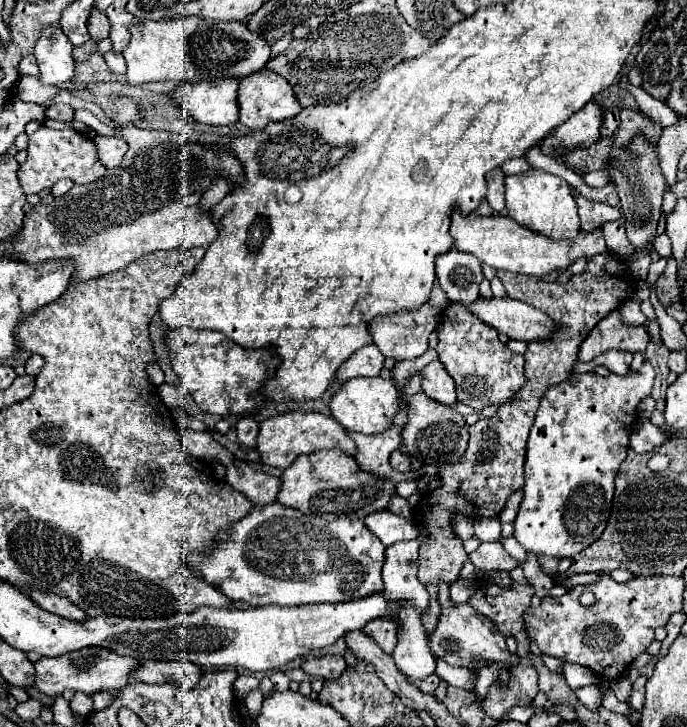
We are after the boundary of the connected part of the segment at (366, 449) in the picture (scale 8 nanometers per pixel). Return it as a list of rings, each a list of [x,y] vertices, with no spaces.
[[[399,400],[399,412],[393,418],[393,428],[391,430],[381,432],[381,434],[373,434],[373,436],[349,432],[349,436],[357,444],[355,462],[357,462],[357,466],[361,466],[361,470],[377,474],[379,478],[385,478],[393,484],[399,484],[407,478],[419,478],[421,476],[417,470],[411,470],[409,474],[401,474],[401,472],[395,472],[389,466],[389,454],[399,448],[399,442],[401,442],[399,432],[401,432],[401,426],[405,424],[405,420],[407,420],[407,412],[405,412],[403,402]]]

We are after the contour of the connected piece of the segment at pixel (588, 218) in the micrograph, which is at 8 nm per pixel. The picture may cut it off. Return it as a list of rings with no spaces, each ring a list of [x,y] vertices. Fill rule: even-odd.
[[[575,194],[575,200],[577,200],[577,206],[579,206],[581,230],[585,230],[585,234],[589,234],[589,230],[595,230],[603,222],[609,222],[611,218],[617,218],[617,220],[623,218],[623,214],[617,214],[617,210],[609,204],[593,204],[579,194]]]

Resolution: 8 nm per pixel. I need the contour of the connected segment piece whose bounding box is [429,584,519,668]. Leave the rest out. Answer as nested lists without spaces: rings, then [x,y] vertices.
[[[439,584],[439,602],[441,602],[441,616],[435,632],[429,638],[431,652],[439,658],[443,658],[451,666],[485,666],[491,662],[509,662],[511,666],[517,666],[519,658],[517,654],[511,654],[505,646],[505,636],[497,630],[497,626],[485,618],[483,614],[477,614],[473,606],[461,604],[453,606],[449,600],[449,584]]]

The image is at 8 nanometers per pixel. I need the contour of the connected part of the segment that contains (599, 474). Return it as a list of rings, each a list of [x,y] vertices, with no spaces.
[[[643,362],[639,374],[609,374],[605,378],[595,372],[571,374],[569,380],[551,386],[545,392],[527,444],[523,502],[519,504],[517,518],[513,522],[513,538],[525,548],[525,552],[547,554],[555,558],[573,558],[601,538],[611,510],[615,488],[613,480],[619,464],[625,460],[629,434],[633,430],[633,422],[637,420],[637,404],[651,394],[653,378],[655,370],[649,362]]]

